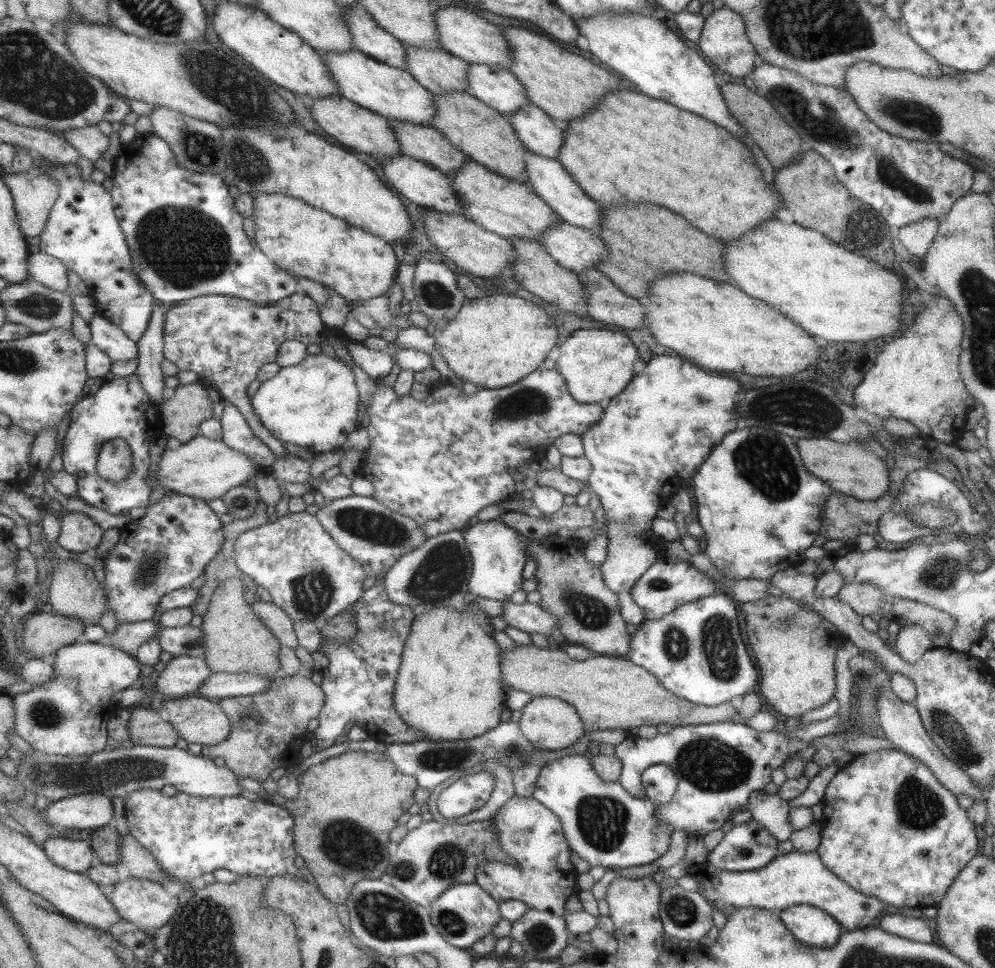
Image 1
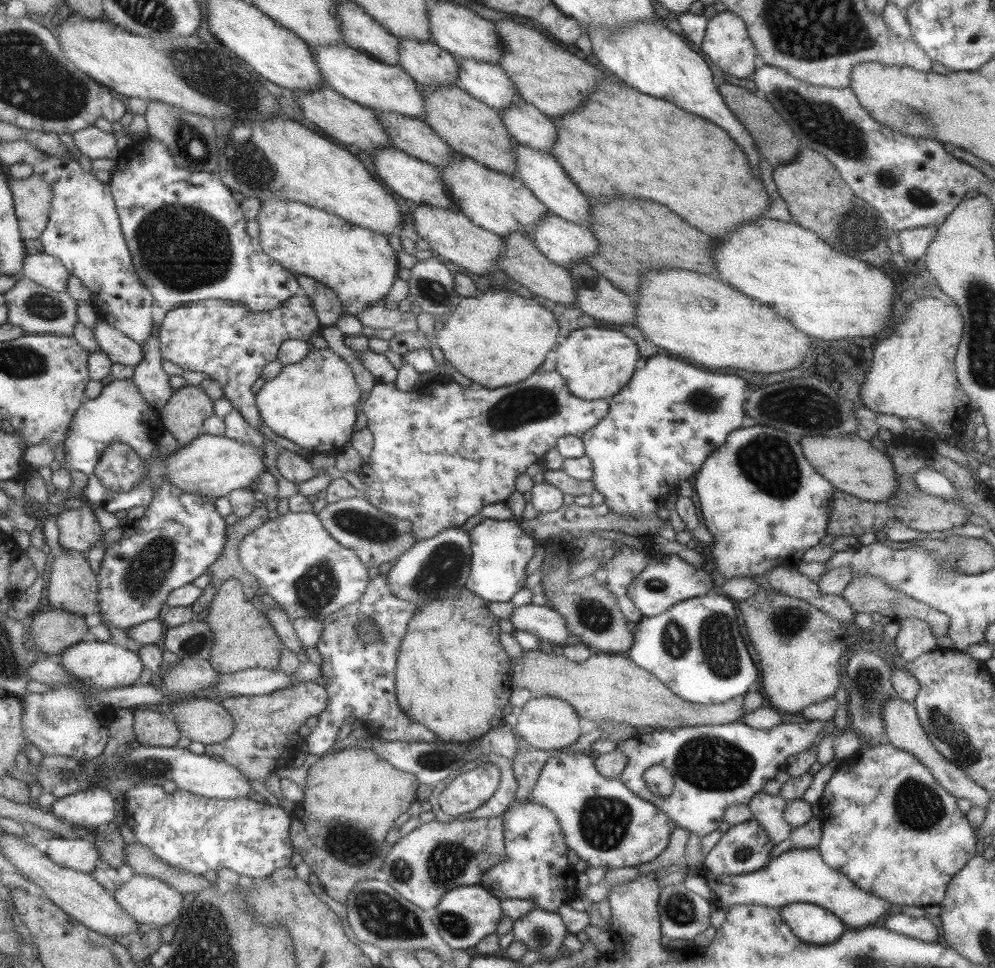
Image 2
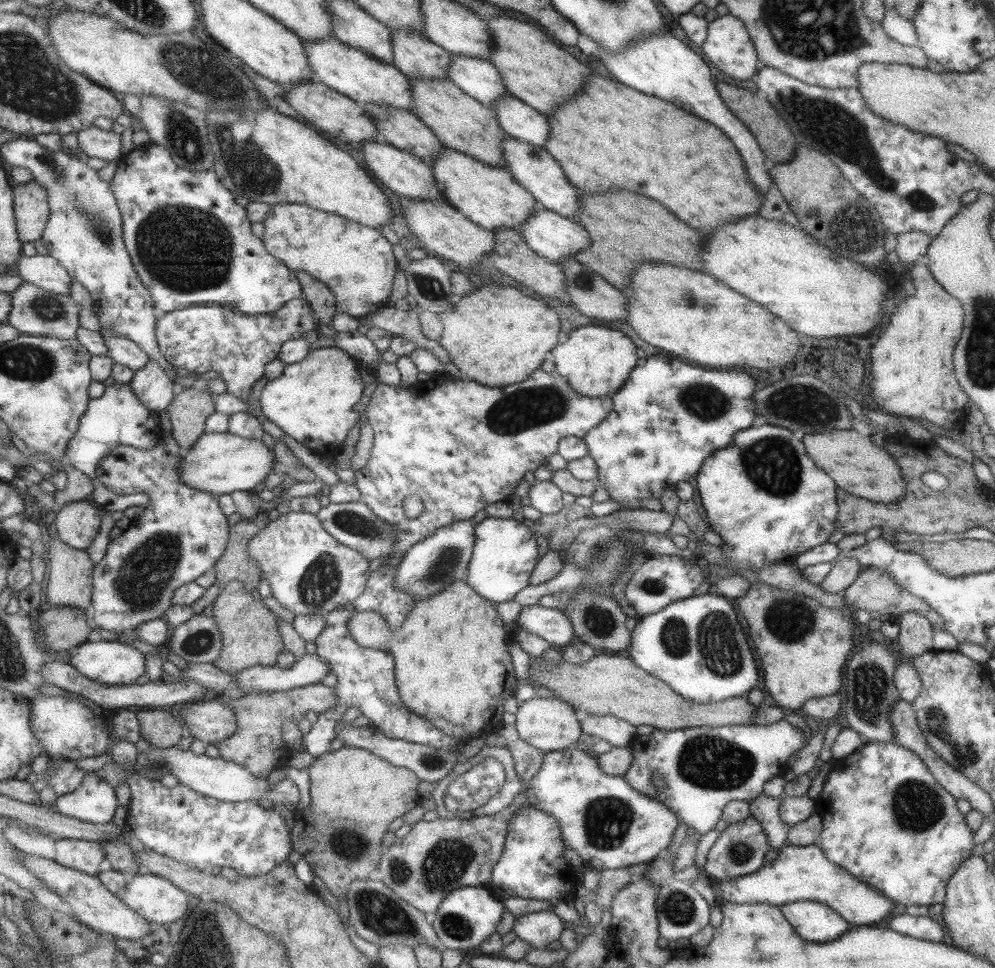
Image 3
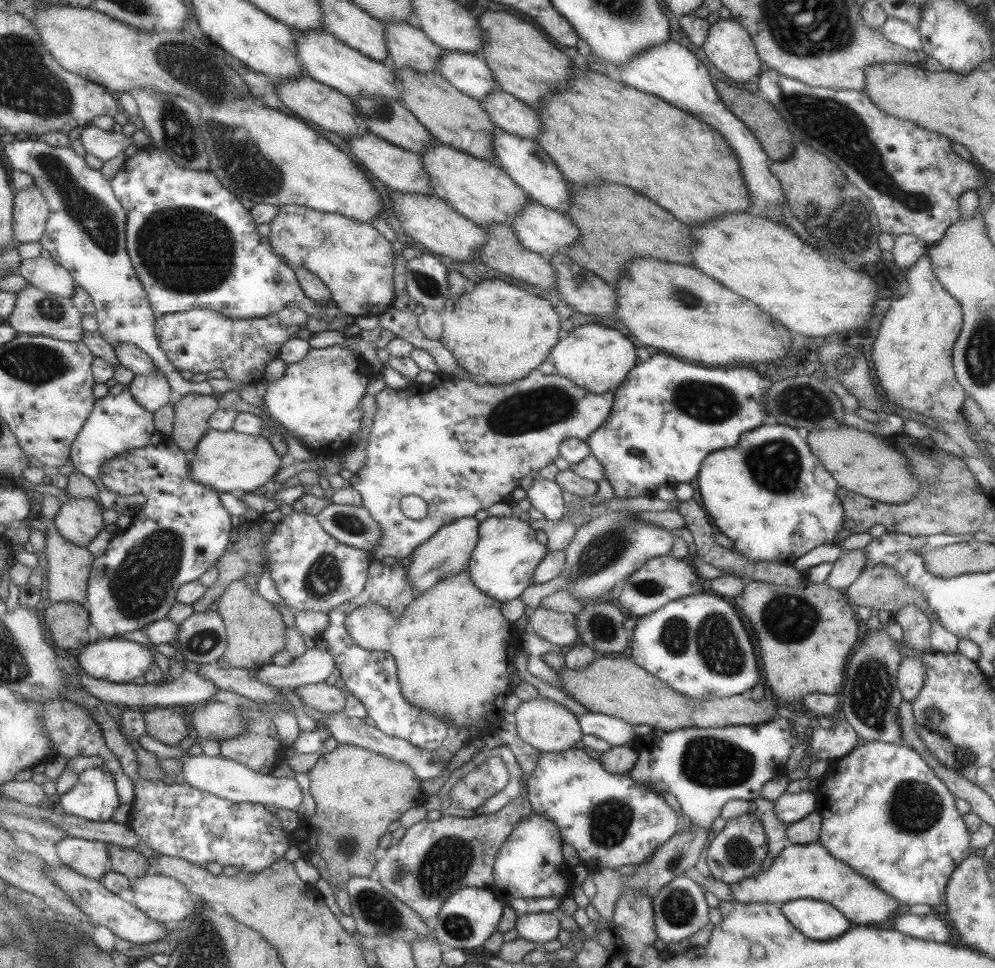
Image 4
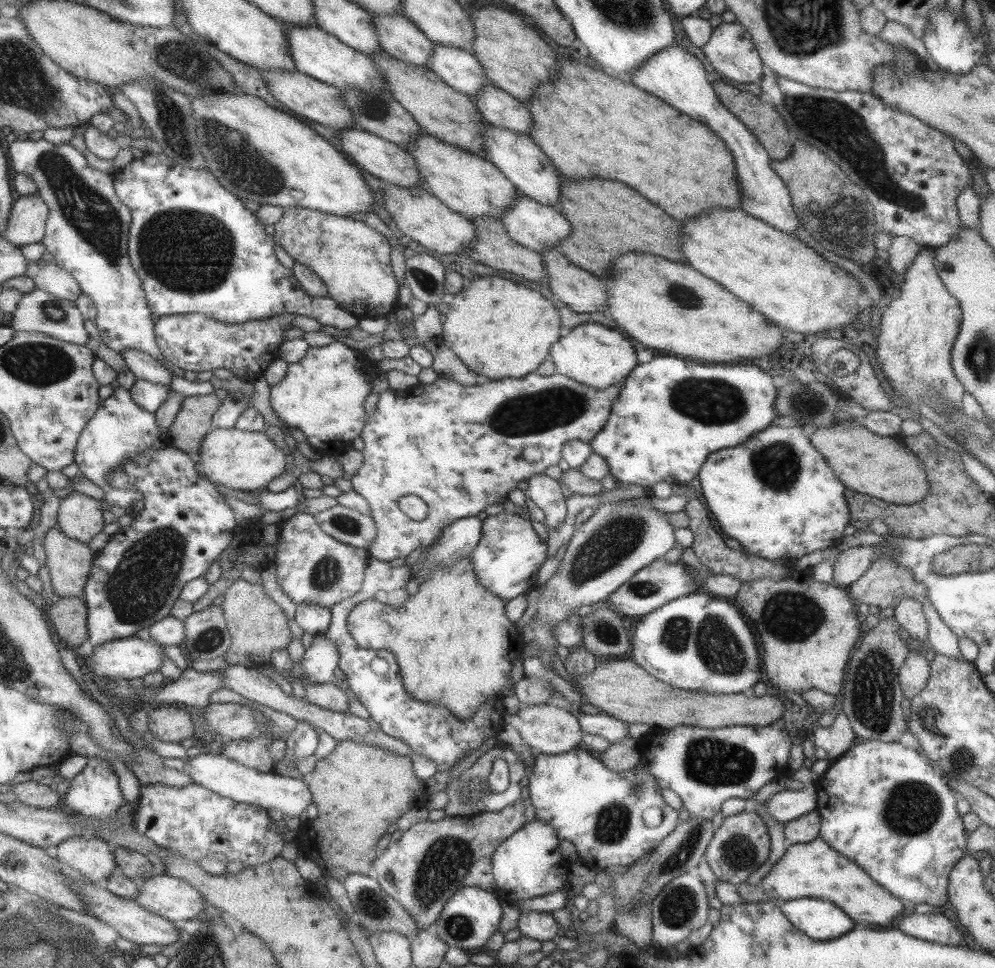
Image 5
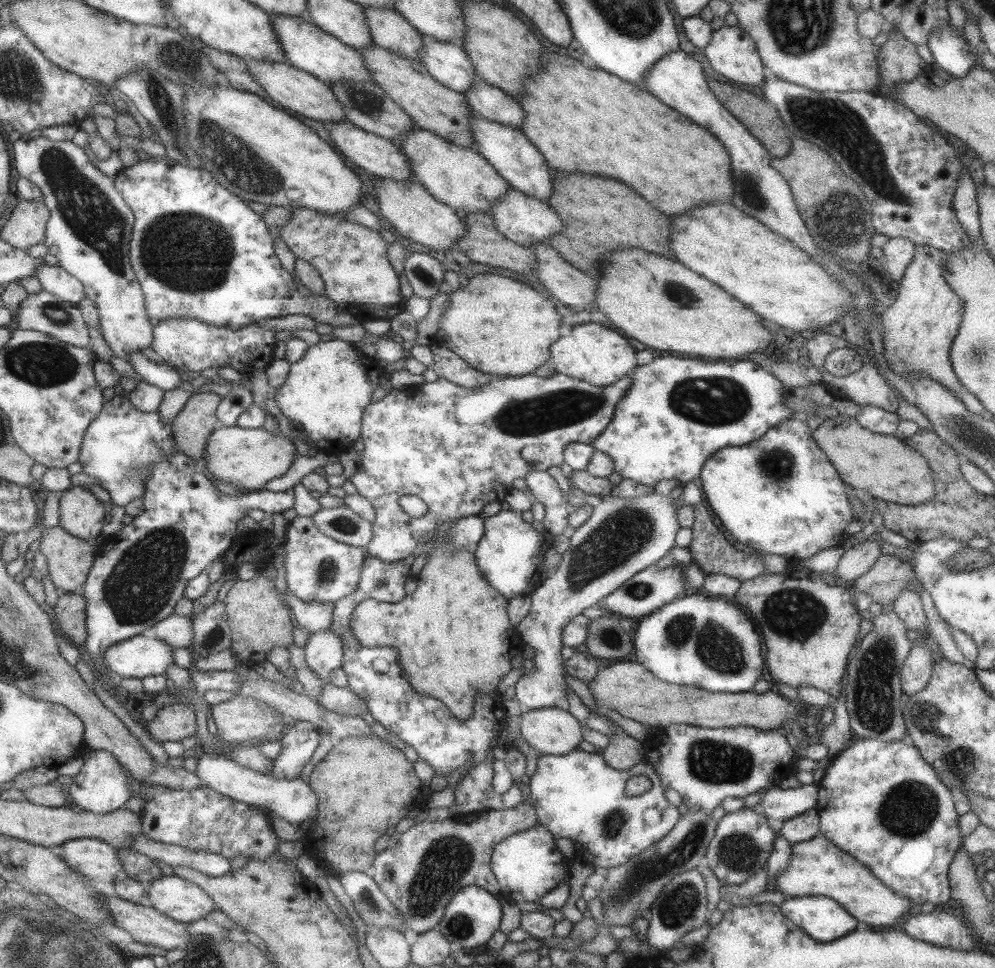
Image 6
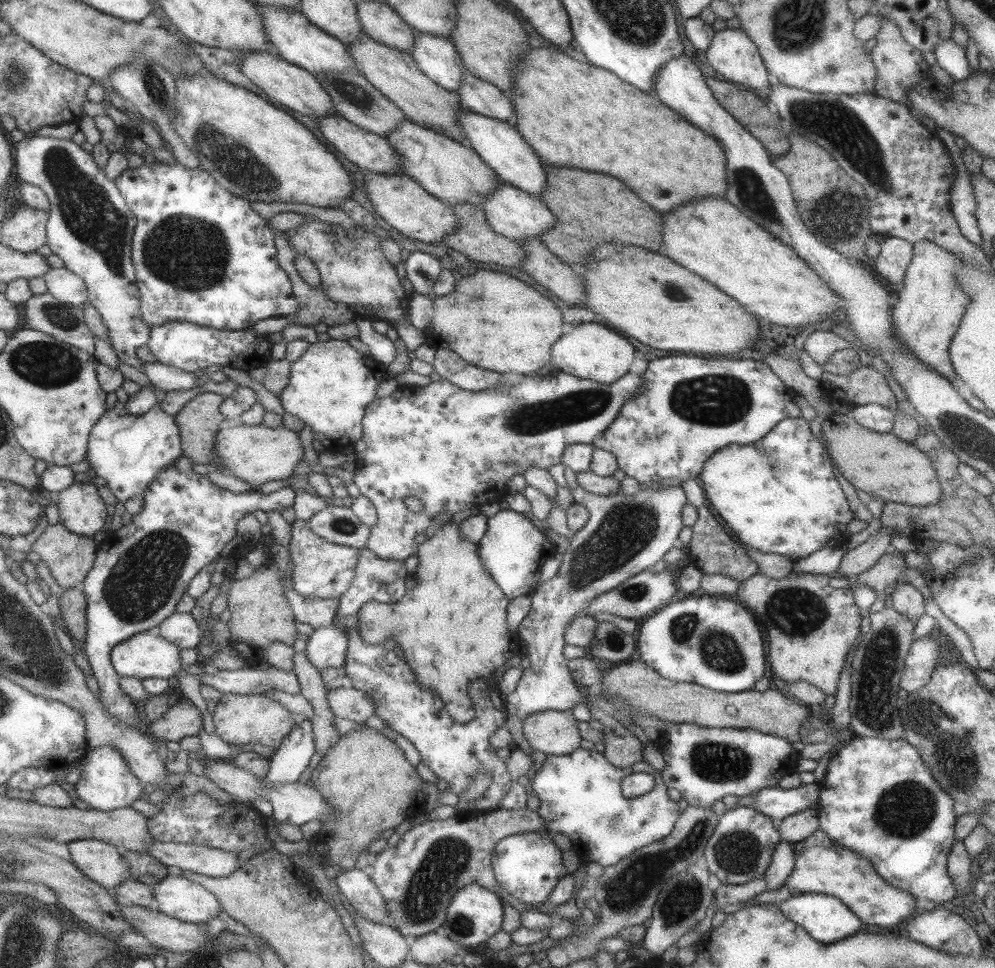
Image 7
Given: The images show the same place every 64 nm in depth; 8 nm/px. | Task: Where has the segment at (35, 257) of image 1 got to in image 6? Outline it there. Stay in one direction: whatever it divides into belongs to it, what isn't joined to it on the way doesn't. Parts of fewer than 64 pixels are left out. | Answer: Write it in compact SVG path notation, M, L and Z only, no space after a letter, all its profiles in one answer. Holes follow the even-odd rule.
M43 262L35 267L32 277L41 285L41 291L58 296L65 302L77 303L83 298L83 285L59 265L49 266Z

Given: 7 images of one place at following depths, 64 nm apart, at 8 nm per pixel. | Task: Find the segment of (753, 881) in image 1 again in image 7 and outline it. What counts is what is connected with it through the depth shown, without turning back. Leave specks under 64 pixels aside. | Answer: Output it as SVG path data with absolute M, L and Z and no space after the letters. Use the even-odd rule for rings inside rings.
M819 828L811 836L792 843L792 849L794 867L784 878L784 885L792 894L815 892L833 896L859 920L877 926L895 926L915 908L915 898L908 892L887 884L868 860L845 850Z

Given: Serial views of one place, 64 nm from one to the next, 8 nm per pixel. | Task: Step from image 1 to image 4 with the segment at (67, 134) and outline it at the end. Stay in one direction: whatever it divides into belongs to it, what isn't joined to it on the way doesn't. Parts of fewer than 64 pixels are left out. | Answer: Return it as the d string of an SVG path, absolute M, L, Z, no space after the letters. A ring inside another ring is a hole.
M91 125L83 129L78 139L87 154L103 162L115 158L119 152L133 144L131 137L125 137L122 132L103 131Z

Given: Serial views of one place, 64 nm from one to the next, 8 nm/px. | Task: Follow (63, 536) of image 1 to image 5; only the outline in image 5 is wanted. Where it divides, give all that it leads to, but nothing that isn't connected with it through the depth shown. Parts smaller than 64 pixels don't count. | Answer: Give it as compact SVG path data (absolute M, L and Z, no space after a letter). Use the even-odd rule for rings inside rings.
M74 491L60 499L56 520L63 535L85 544L106 529L99 500Z

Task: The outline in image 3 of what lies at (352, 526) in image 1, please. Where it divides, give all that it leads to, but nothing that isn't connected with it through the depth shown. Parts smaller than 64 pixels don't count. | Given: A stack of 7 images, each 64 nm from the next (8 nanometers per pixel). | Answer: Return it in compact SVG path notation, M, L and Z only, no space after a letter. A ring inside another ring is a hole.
M362 500L329 503L327 506L320 508L315 516L319 519L321 527L336 542L357 551L368 562L373 559L385 559L385 557L393 556L393 549L397 545L393 527L387 526L383 520L376 517Z

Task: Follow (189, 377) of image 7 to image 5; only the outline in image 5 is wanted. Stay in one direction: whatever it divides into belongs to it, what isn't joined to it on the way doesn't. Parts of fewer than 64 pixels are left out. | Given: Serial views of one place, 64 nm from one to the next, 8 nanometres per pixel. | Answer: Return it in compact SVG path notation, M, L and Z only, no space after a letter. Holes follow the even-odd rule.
M125 349L120 352L120 355L126 364L126 369L136 378L169 387L173 373L152 356L137 349Z

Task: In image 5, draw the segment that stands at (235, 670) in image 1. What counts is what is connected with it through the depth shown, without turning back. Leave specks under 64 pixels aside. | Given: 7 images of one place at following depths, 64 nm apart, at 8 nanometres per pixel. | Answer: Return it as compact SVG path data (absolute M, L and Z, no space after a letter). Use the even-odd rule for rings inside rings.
M241 579L233 581L217 603L230 634L229 648L222 654L229 666L240 665L249 669L267 666L271 653L286 648L292 639L287 627L288 619L281 608L264 593L260 580L254 584ZM251 662L254 662L254 667Z

